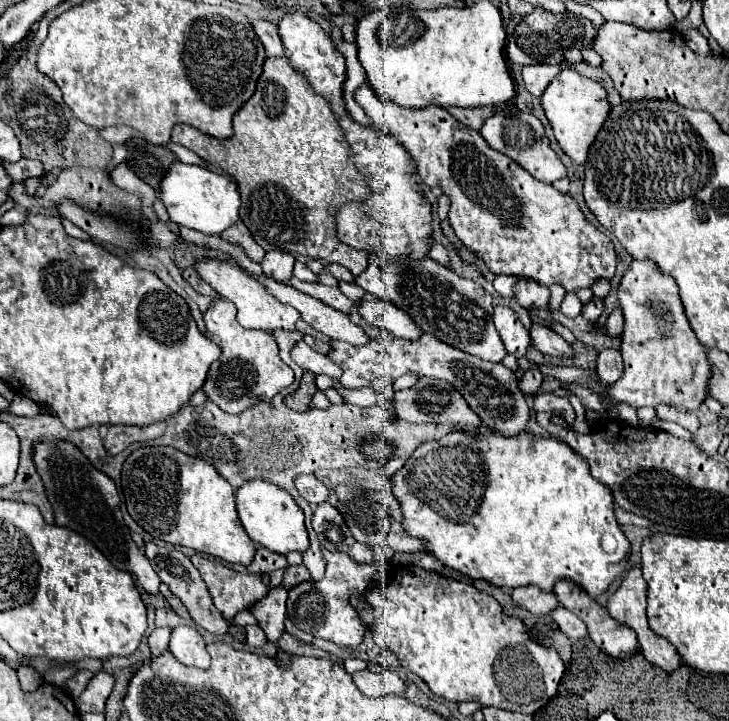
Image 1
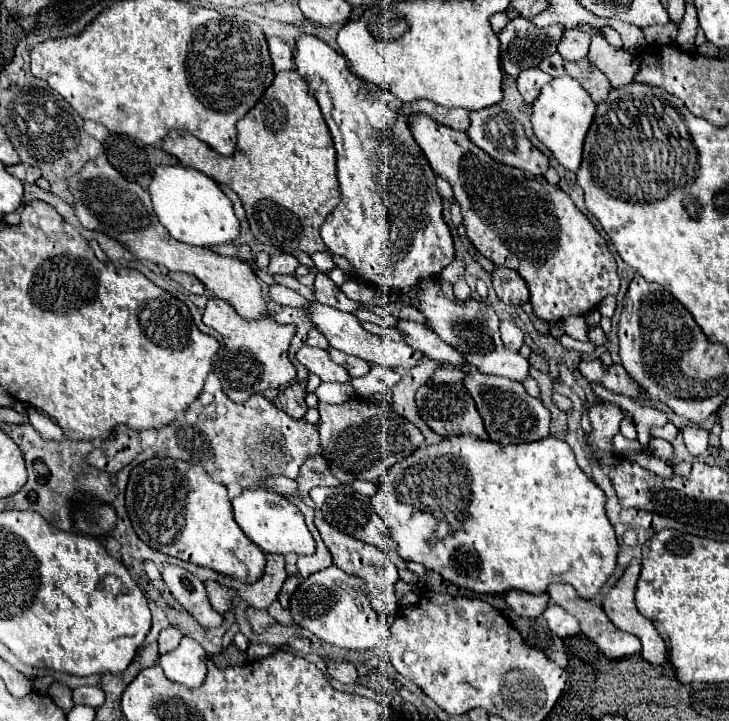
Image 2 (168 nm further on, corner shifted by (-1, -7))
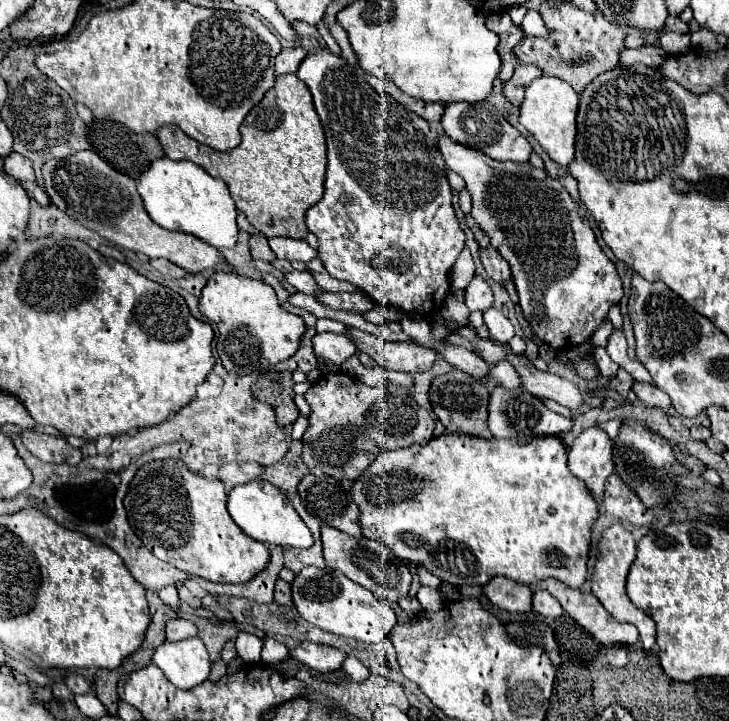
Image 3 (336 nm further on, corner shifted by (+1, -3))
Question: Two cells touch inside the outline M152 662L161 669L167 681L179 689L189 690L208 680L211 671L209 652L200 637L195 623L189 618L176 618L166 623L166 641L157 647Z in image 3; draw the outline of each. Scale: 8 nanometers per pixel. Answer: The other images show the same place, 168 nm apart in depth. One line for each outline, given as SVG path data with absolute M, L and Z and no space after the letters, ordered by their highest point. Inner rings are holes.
M180 617L166 623L166 641L182 641L197 636L197 626L189 618Z
M198 636L163 642L153 654L152 662L169 683L184 690L208 680L212 664L209 652Z

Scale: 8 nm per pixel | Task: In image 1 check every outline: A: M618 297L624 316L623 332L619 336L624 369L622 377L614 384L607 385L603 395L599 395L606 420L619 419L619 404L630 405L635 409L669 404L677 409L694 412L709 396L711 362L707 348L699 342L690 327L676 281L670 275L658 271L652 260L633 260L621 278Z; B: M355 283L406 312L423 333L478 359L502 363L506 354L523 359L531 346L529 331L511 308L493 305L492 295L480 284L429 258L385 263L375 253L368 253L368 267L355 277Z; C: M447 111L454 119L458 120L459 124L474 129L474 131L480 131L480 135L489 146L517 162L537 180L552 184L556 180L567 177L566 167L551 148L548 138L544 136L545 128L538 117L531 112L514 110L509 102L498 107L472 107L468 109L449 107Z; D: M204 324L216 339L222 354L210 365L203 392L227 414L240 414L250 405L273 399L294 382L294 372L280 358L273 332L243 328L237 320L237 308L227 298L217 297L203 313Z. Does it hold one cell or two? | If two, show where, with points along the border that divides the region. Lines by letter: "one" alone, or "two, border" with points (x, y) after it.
A: one
B: two, border (493, 305), (491, 318), (504, 349), (508, 353)
C: two, border (497, 107), (484, 121), (479, 130)
D: one

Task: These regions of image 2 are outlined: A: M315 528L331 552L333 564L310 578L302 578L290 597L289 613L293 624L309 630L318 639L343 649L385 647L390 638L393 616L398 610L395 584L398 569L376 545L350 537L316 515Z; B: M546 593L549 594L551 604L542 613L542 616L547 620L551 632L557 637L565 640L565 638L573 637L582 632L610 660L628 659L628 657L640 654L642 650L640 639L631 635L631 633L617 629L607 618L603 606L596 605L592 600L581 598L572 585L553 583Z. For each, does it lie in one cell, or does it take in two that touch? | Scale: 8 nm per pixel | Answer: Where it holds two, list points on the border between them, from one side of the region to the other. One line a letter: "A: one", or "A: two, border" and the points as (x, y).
A: two, border (331, 564), (335, 564), (351, 574), (356, 574), (363, 581), (370, 605), (389, 626)
B: two, border (551, 603), (558, 604), (572, 614), (578, 620), (580, 631)

